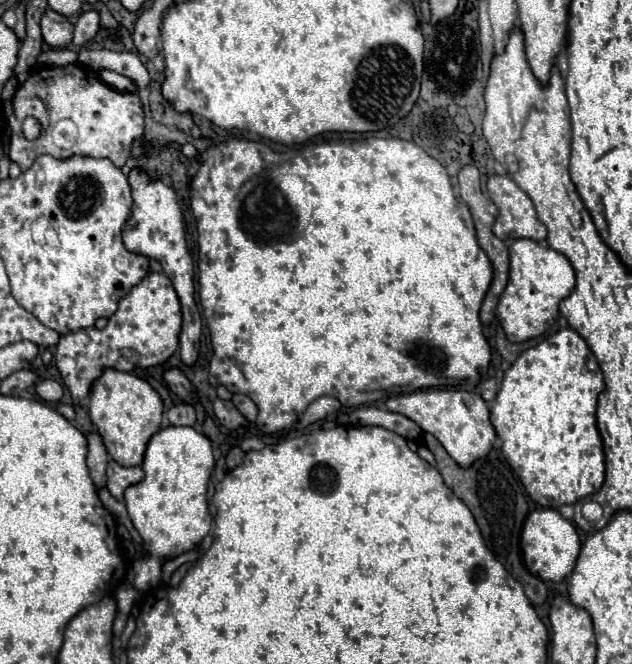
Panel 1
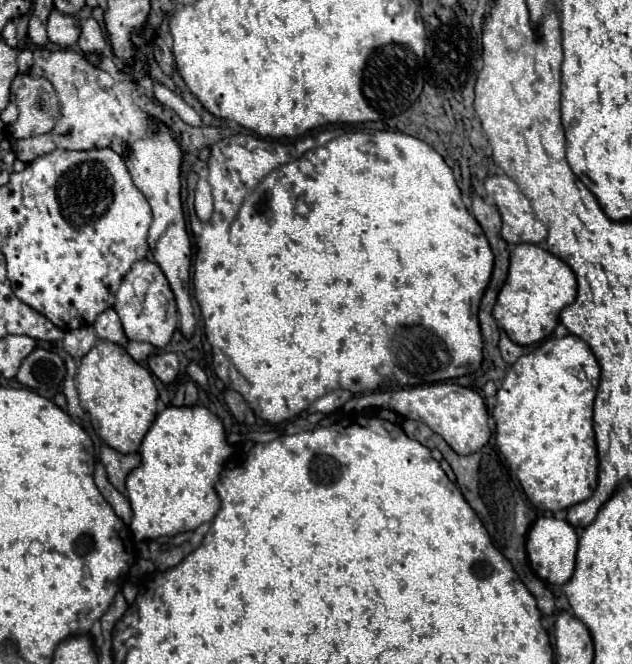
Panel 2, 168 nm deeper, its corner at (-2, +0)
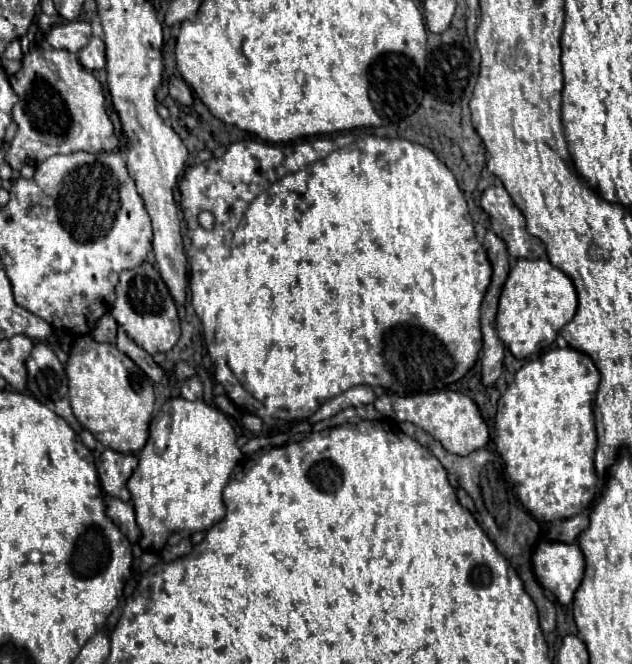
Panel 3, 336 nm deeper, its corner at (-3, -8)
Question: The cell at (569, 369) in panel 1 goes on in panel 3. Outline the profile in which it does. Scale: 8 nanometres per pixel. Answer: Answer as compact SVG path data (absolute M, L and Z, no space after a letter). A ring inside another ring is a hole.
M555 348L529 360L517 374L515 382L499 398L499 408L494 418L496 450L505 462L505 470L515 484L521 504L539 522L567 520L581 514L593 498L593 486L597 482L595 472L595 422L593 402L599 388L599 370L593 360L573 348Z

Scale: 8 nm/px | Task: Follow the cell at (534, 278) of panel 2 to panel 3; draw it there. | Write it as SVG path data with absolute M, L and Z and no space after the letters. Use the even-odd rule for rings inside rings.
M517 260L505 280L499 296L499 310L495 319L497 336L511 350L517 360L541 354L553 346L561 328L577 312L577 292L571 280L551 266L547 260Z

